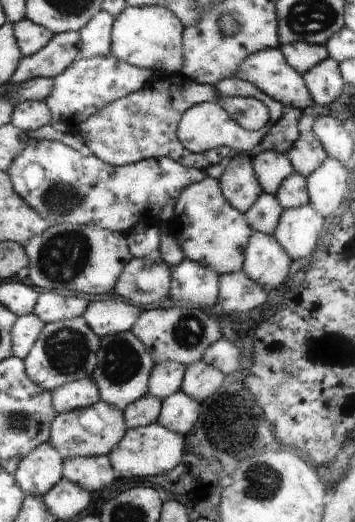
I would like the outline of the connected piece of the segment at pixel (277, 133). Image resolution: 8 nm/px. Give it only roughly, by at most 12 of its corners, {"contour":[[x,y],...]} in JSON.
{"contour":[[294,107],[268,127],[262,150],[286,154],[300,136]]}

